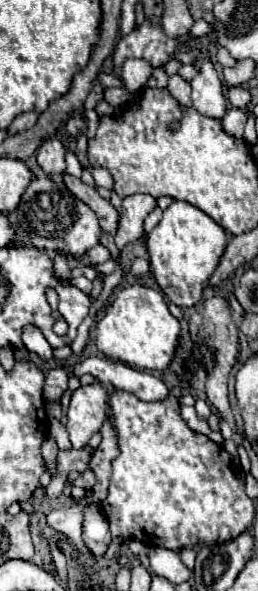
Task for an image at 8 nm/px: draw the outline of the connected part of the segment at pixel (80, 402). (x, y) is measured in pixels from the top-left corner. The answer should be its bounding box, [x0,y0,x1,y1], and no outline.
[66,384,108,448]

